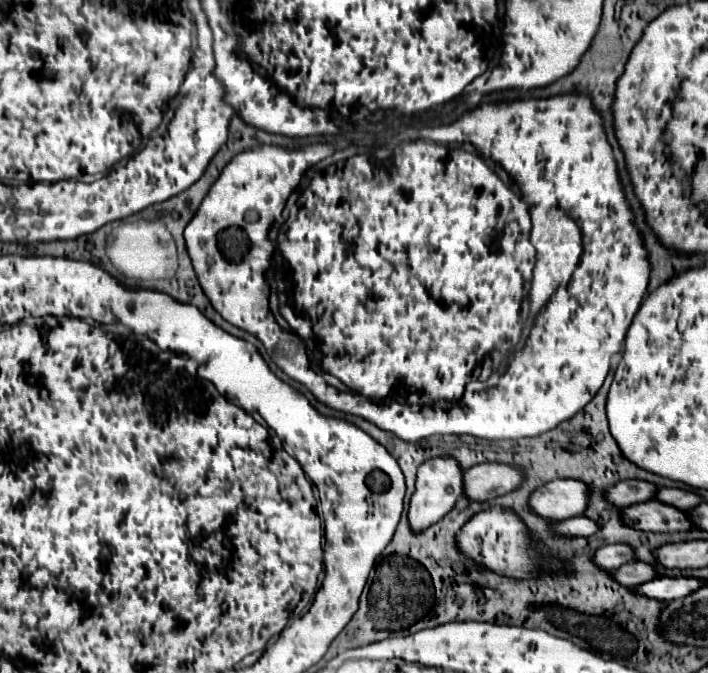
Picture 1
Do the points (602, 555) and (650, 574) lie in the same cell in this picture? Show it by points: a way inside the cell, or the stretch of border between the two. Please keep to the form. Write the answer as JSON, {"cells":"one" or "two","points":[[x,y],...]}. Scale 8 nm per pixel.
{"cells":"two","points":[[612,573],[613,569],[618,569],[620,568],[620,566],[626,564],[626,562],[635,559]]}

